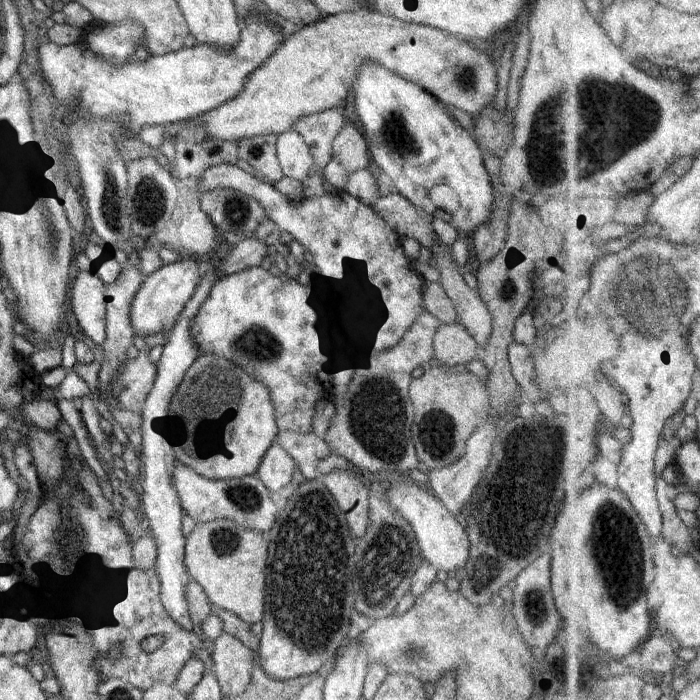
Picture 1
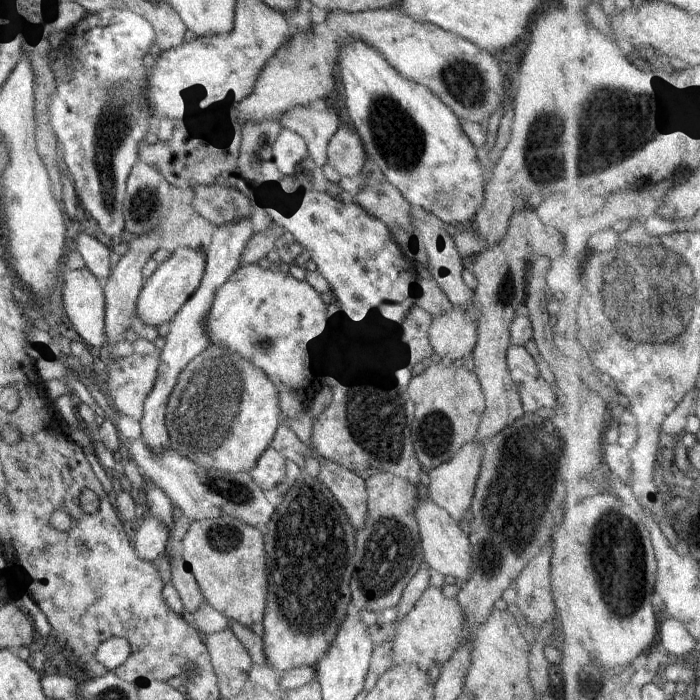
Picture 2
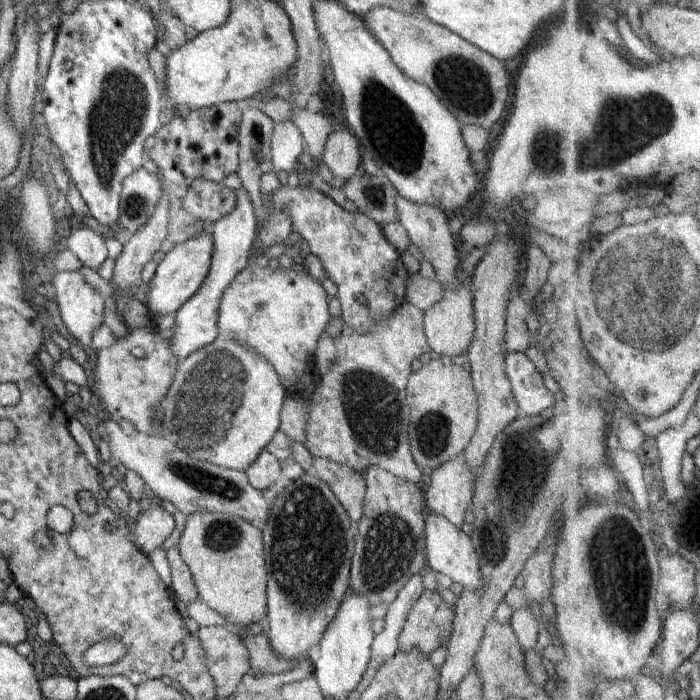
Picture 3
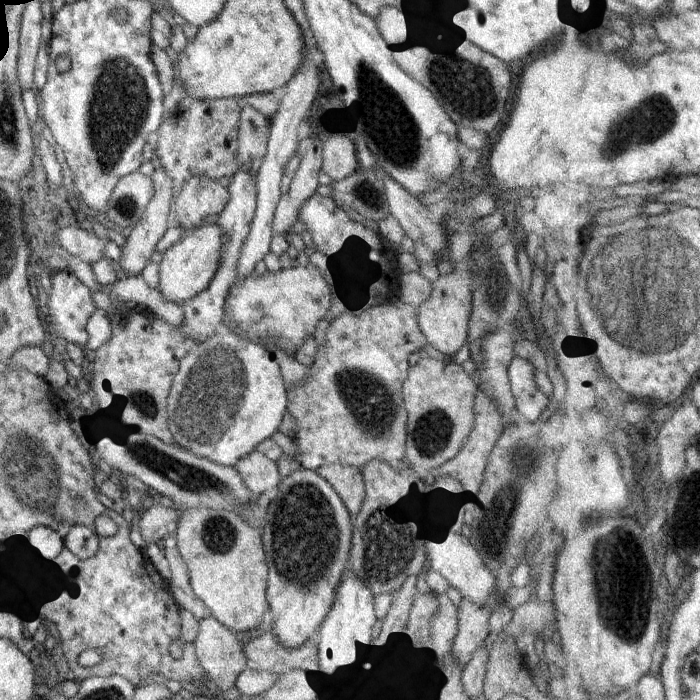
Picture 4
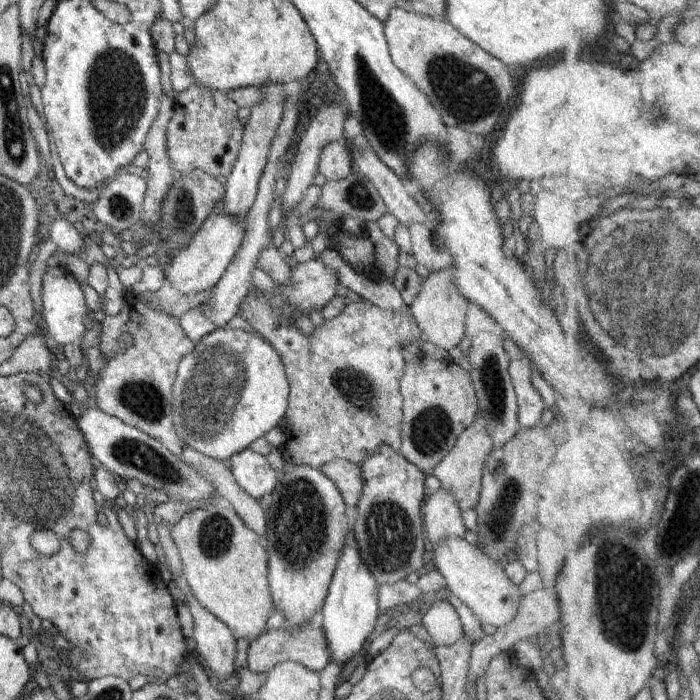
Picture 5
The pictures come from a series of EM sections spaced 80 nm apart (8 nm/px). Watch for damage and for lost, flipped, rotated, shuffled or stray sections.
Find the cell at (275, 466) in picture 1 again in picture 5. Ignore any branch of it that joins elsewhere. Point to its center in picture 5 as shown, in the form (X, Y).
(253, 471)

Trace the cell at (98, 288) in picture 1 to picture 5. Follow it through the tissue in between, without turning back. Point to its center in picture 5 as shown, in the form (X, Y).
(65, 306)

